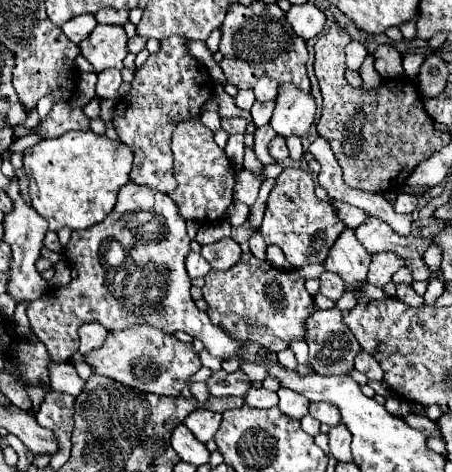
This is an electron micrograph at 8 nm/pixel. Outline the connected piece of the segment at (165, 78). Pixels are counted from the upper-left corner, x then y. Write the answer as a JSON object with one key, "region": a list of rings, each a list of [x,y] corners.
{"region":[[[170,35],[162,39],[160,49],[152,53],[140,69],[136,69],[130,95],[116,103],[112,115],[112,125],[120,141],[134,151],[130,181],[160,193],[170,193],[176,189],[170,151],[172,131],[180,121],[200,119],[204,103],[214,97],[214,81],[210,79],[206,67],[190,55],[186,43],[188,39],[184,35]]]}

